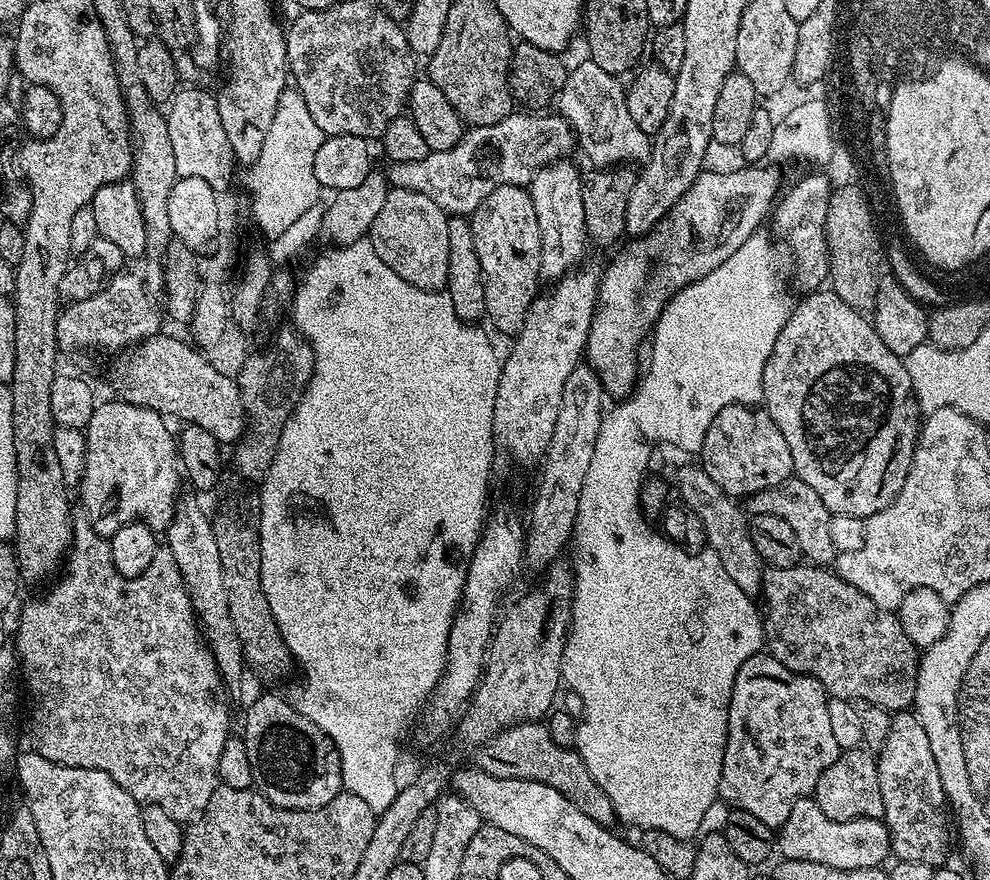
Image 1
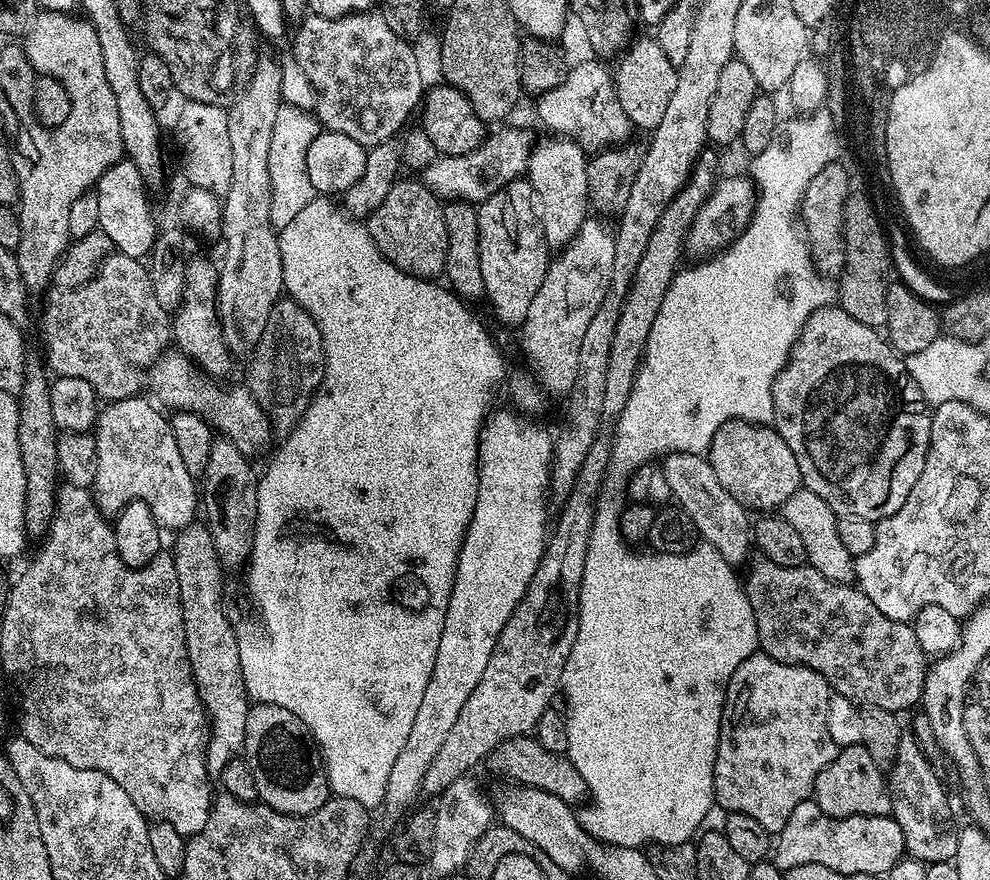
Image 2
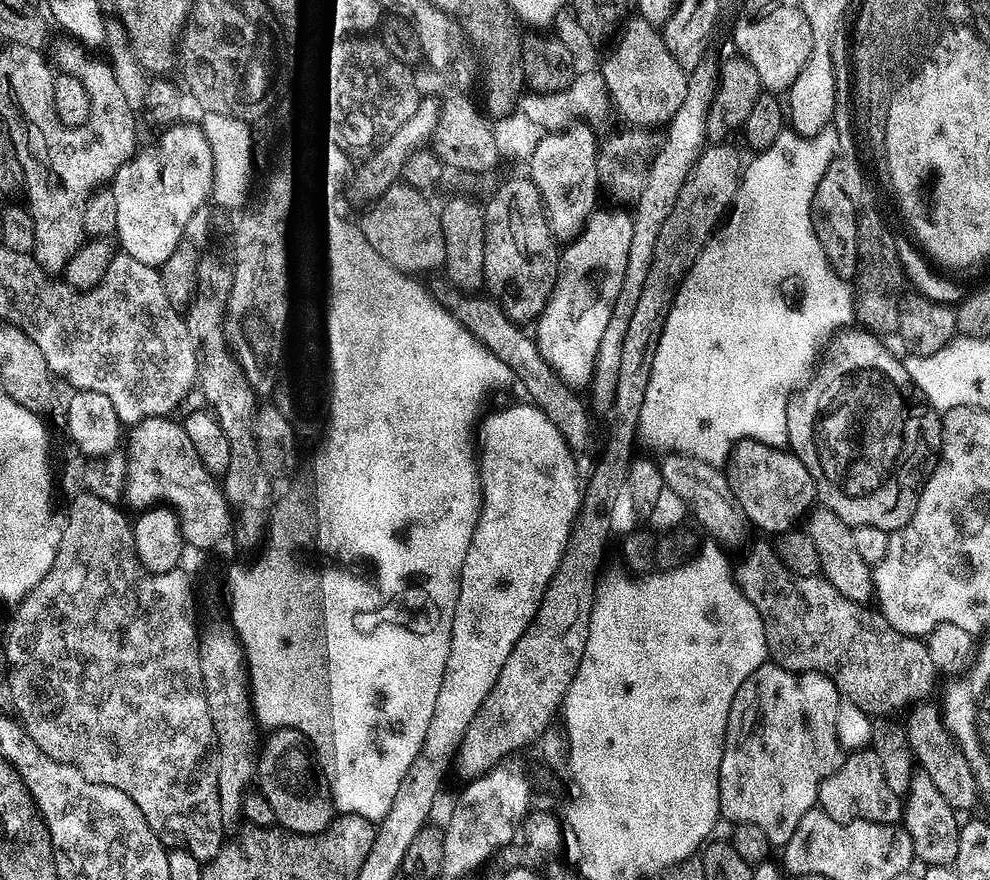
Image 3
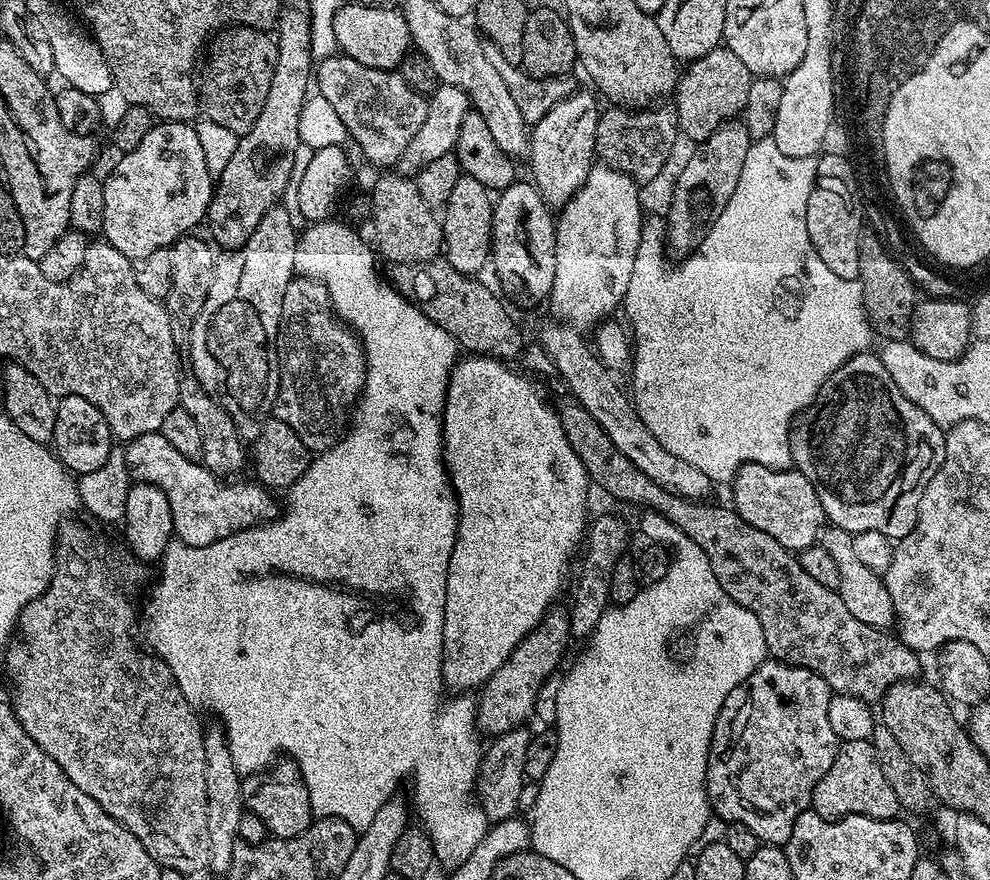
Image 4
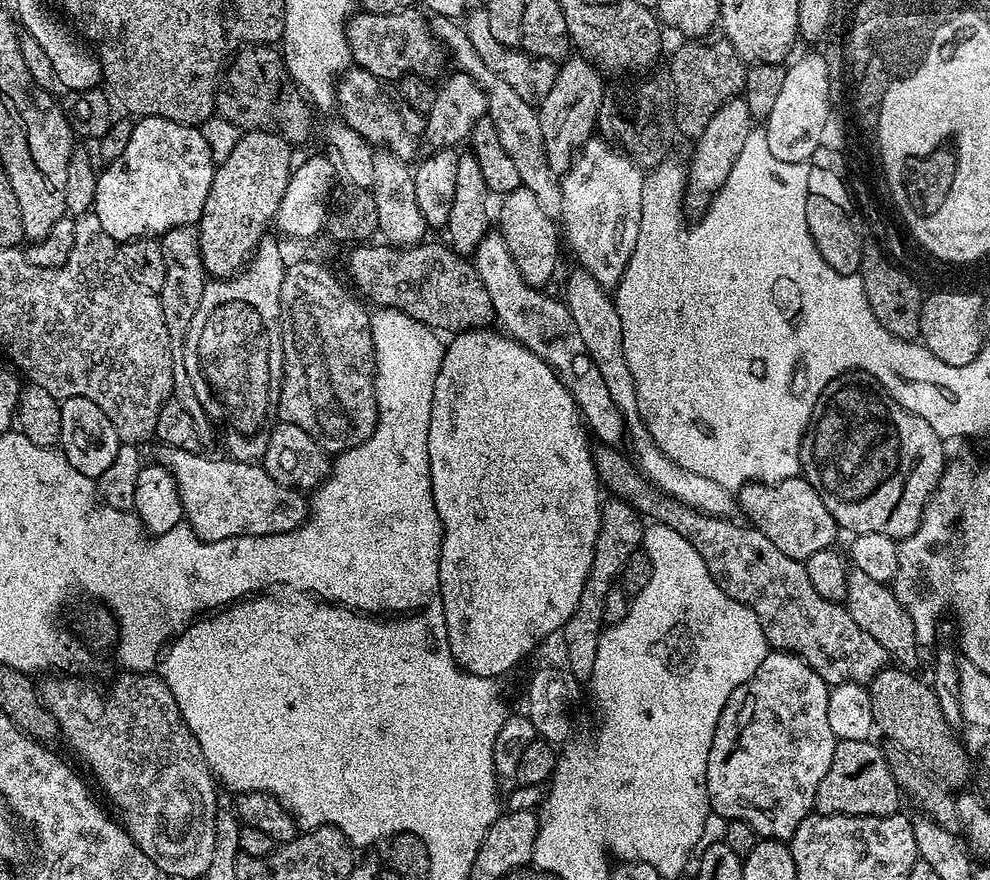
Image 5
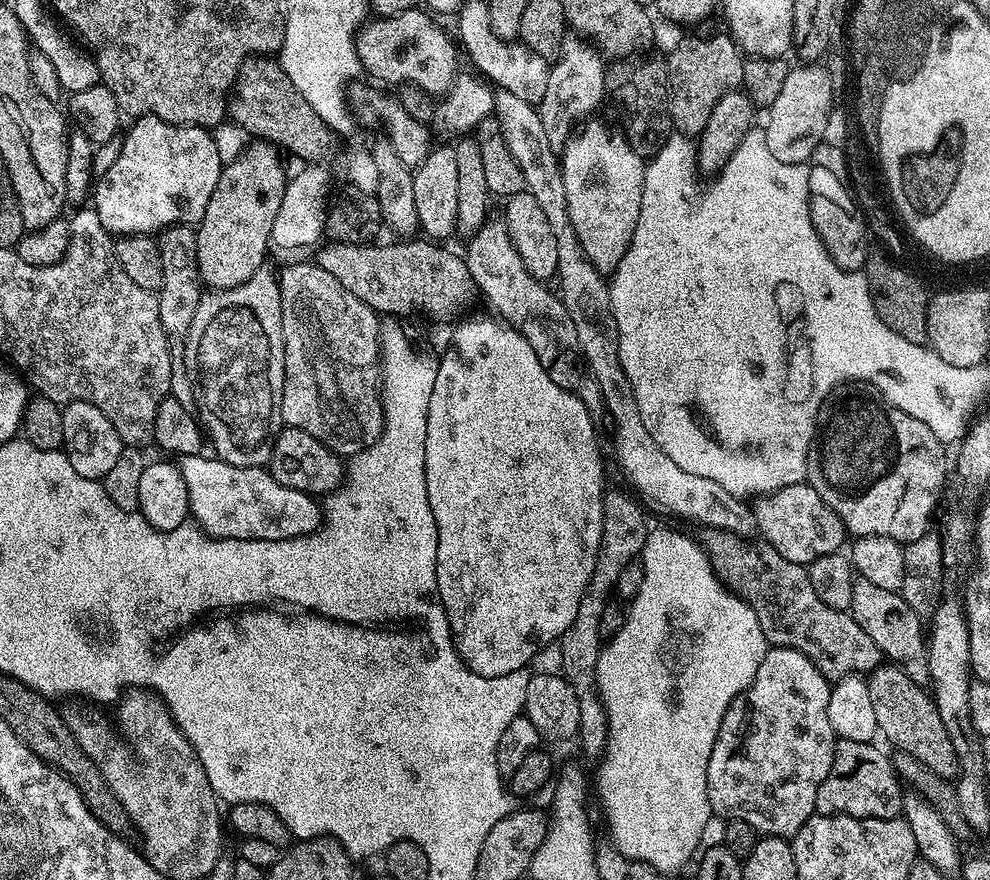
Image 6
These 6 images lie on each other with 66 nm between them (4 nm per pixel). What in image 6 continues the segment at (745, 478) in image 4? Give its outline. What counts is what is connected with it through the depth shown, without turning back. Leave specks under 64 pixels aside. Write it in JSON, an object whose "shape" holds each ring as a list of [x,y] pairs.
{"shape":[[[811,483],[786,486],[757,499],[755,504],[755,531],[764,535],[763,543],[767,547],[782,554],[782,558],[790,558],[790,562],[807,566],[818,558],[834,554],[845,547],[846,529],[843,522],[838,518],[838,514],[834,514],[834,510],[830,510],[830,506],[826,506],[826,502],[822,502],[818,490],[814,490]]]}

